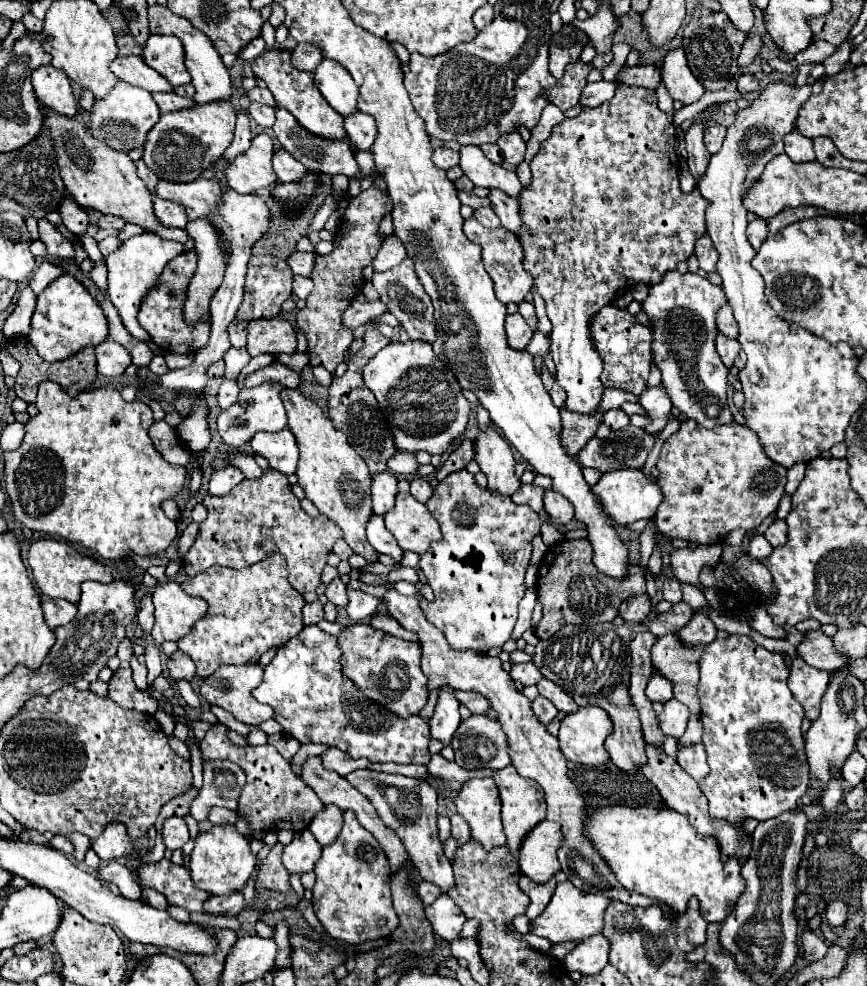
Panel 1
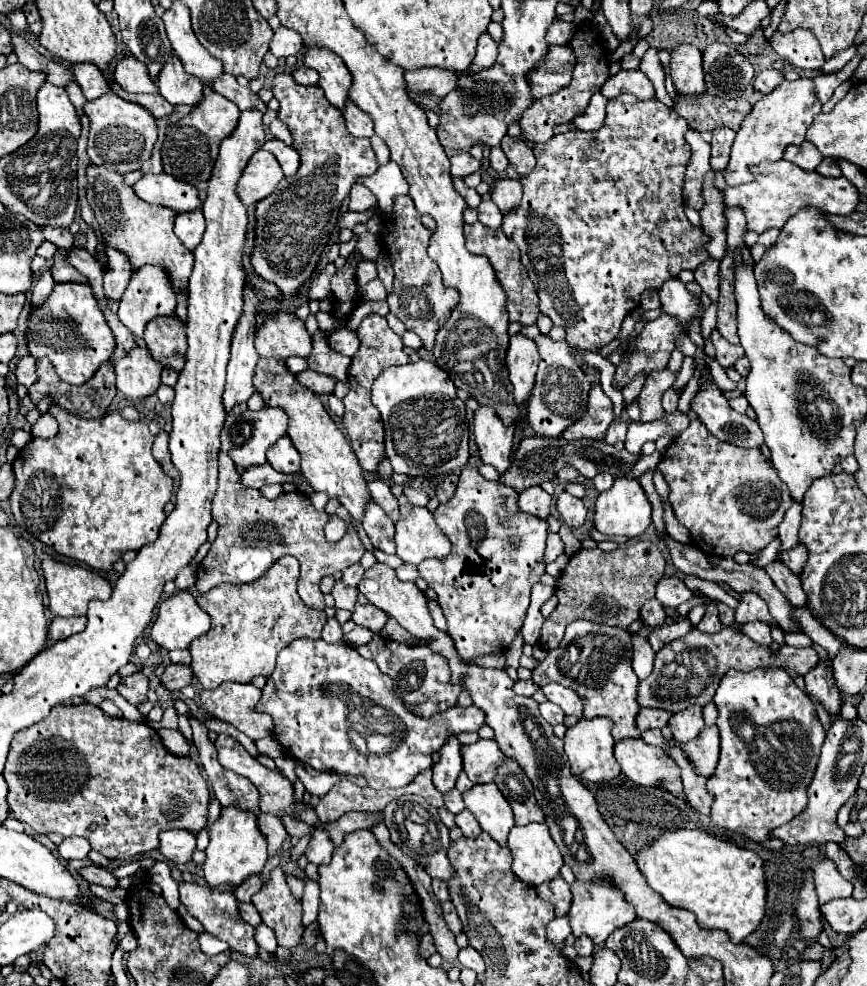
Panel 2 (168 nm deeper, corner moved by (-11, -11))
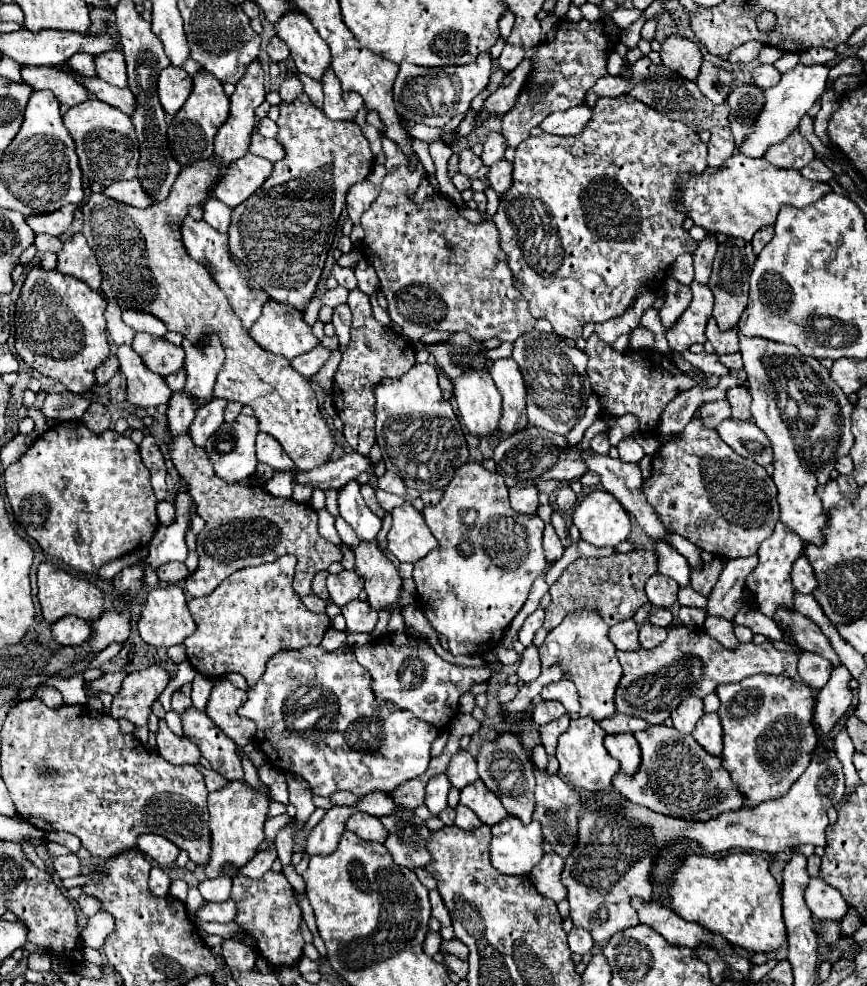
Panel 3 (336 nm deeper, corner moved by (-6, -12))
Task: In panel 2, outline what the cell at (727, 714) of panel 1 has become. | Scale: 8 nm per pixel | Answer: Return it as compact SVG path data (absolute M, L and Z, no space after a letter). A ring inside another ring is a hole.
M729 668L717 688L717 694L713 698L713 704L717 706L719 710L719 718L717 718L717 728L719 728L719 734L721 734L721 756L719 756L719 764L713 772L713 776L707 780L707 792L713 796L713 804L711 804L711 820L725 828L725 830L731 830L731 832L737 832L737 834L743 834L747 836L749 840L761 844L763 848L783 848L783 842L777 842L777 840L769 840L769 832L787 824L793 816L797 816L799 812L803 812L809 804L807 800L807 788L813 780L813 772L817 768L817 760L819 760L819 750L821 750L821 744L823 744L823 738L825 738L825 732L817 720L817 710L815 710L815 704L805 696L805 692L801 692L793 678L783 670L783 668L755 668L751 672L739 672L737 668Z

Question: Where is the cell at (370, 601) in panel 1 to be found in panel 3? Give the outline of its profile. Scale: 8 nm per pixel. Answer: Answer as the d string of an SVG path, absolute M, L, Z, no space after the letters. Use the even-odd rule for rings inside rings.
M360 599L350 601L350 605L344 605L342 615L346 619L348 631L356 631L356 633L364 633L364 631L370 633L378 621L376 609L370 609L368 601L360 601Z

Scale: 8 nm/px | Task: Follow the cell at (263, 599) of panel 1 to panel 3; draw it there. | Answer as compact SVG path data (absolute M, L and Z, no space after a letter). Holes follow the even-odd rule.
M282 555L274 563L264 563L226 577L210 595L190 599L188 609L196 621L196 631L186 637L190 665L204 677L220 679L226 673L240 673L248 687L262 677L266 663L280 651L296 651L306 645L320 645L330 617L310 613L292 589L296 557Z

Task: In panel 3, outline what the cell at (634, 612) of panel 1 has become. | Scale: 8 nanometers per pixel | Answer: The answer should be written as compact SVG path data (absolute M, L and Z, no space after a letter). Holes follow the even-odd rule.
M654 609L654 611L650 613L648 621L650 621L652 625L658 625L658 627L670 627L670 623L674 621L674 617L672 617L670 609Z

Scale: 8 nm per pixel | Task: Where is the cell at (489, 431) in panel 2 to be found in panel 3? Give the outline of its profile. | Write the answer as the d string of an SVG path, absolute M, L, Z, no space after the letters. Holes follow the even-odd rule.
M466 369L460 377L452 379L452 393L472 435L490 435L498 429L502 415L502 397L496 389L488 369Z

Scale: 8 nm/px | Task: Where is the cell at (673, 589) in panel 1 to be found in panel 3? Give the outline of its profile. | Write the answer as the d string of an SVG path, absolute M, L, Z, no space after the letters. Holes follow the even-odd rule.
M654 573L648 581L646 581L646 595L648 601L654 607L670 607L676 601L678 595L678 583L670 577L664 577L660 573Z

